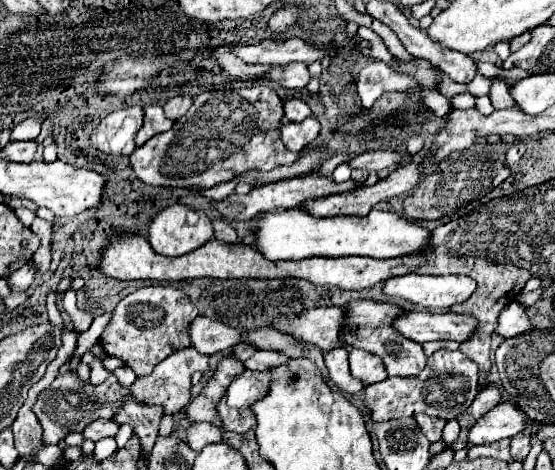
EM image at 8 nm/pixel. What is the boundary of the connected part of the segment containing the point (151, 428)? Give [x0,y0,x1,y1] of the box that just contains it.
[113,394,163,454]

